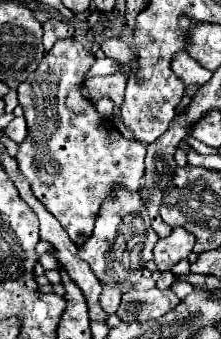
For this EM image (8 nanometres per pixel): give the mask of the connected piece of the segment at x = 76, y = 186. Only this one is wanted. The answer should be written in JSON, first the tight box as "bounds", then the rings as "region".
{"bounds":[17,38,145,246],"region":[[[75,38],[57,40],[37,70],[17,88],[29,128],[29,136],[17,152],[17,164],[29,180],[33,194],[61,222],[77,246],[91,236],[101,204],[115,186],[131,192],[141,188],[145,160],[145,146],[123,138],[113,124],[107,128],[93,102],[81,96],[81,84],[93,62],[95,56]]]}

